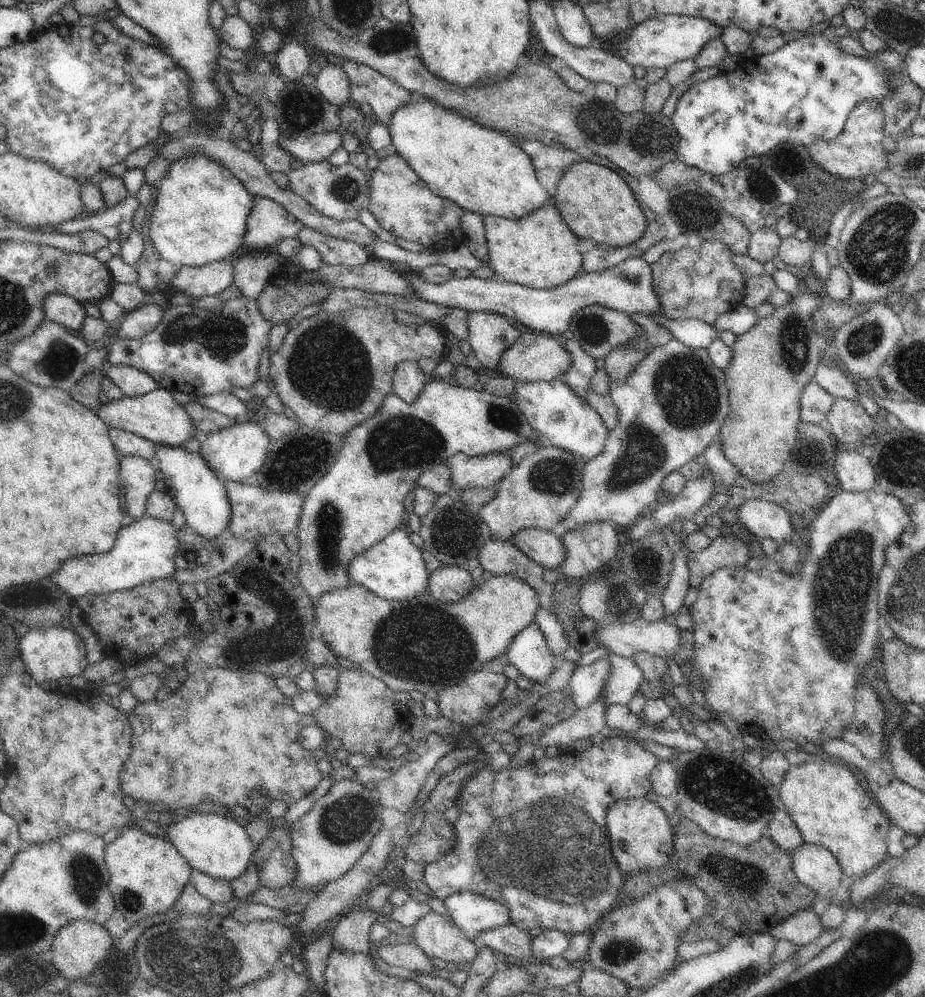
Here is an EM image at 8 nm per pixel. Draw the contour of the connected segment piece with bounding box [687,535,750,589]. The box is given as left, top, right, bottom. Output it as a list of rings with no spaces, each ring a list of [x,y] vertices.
[[[736,535],[716,537],[708,548],[700,552],[691,552],[688,554],[689,584],[698,589],[701,582],[715,570],[721,568],[744,567],[748,560],[750,560],[750,557],[748,557],[748,546],[742,539],[736,537]]]

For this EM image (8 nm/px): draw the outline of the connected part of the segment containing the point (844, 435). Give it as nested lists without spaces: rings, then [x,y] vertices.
[[[835,398],[827,414],[827,422],[835,437],[849,448],[860,444],[874,432],[874,420],[858,401]]]

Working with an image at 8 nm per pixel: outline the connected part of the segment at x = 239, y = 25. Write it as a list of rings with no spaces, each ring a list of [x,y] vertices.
[[[226,17],[215,32],[224,46],[235,51],[244,51],[256,41],[257,32],[242,17]]]

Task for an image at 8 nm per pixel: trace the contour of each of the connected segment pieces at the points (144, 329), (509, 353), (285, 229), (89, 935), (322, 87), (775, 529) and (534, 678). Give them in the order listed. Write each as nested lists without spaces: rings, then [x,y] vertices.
[[[156,303],[142,304],[130,311],[125,318],[121,318],[121,327],[118,329],[119,337],[134,340],[146,336],[161,324],[164,313],[162,307]]]
[[[524,332],[507,351],[502,353],[497,366],[498,374],[515,378],[522,383],[535,383],[562,379],[571,366],[571,358],[564,347],[555,337],[548,334],[528,334]]]
[[[256,195],[247,218],[243,251],[272,251],[284,239],[296,239],[305,226],[281,204]]]
[[[84,919],[72,921],[55,934],[50,948],[53,952],[51,962],[57,971],[68,980],[73,981],[76,978],[87,977],[98,967],[102,967],[101,964],[105,962],[113,939],[102,925]]]
[[[330,61],[324,66],[315,77],[315,87],[321,95],[333,105],[341,108],[350,103],[350,83],[348,75],[342,67],[335,65],[335,61]]]
[[[748,499],[737,509],[738,520],[761,538],[768,537],[780,545],[792,540],[790,515],[777,504],[764,499]]]
[[[532,621],[509,642],[506,656],[530,684],[546,683],[557,667],[541,626]]]

